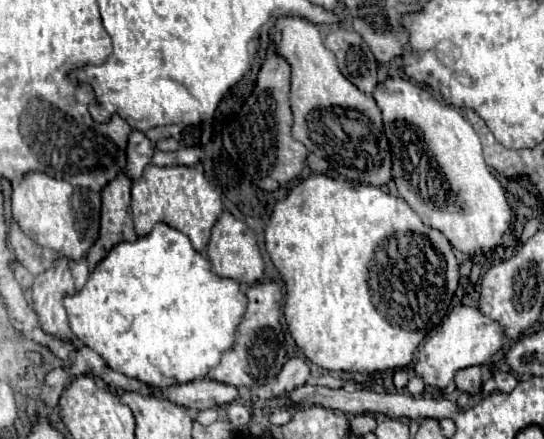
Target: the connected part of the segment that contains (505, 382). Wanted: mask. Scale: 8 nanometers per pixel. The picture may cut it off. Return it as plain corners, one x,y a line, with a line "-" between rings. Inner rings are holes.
496,371
494,381
496,381
498,391
504,391
504,393
510,393
518,385
518,379
510,371

